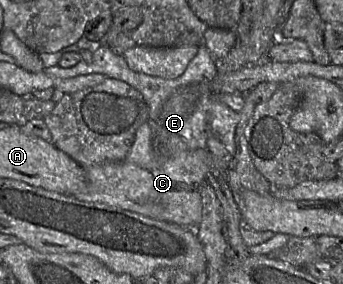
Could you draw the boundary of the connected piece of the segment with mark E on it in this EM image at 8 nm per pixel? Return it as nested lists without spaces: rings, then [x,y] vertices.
[[[100,45],[92,52],[92,62],[80,61],[70,68],[48,67],[44,73],[50,77],[66,79],[88,74],[103,74],[107,78],[119,80],[139,91],[149,108],[147,123],[152,130],[154,149],[162,155],[206,148],[210,136],[216,136],[224,145],[230,157],[235,153],[235,131],[240,113],[231,110],[218,100],[213,93],[211,83],[217,75],[215,59],[203,46],[190,61],[185,72],[175,79],[163,79],[137,73],[131,70],[123,55],[115,54],[107,46]]]

